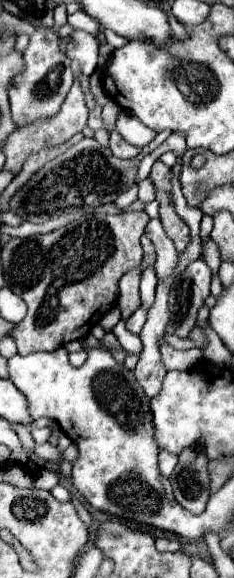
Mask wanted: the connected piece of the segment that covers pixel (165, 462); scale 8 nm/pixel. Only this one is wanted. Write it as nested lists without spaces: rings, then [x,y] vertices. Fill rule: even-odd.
[[[159,451],[159,469],[161,469],[163,477],[169,477],[173,473],[175,465],[177,465],[177,457],[175,455],[171,455],[167,451]]]

